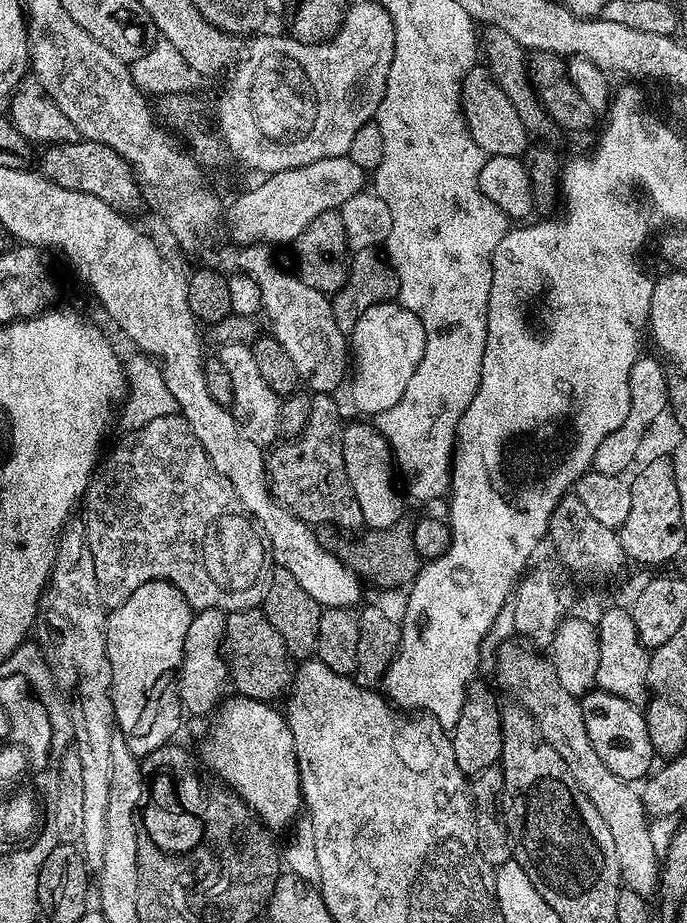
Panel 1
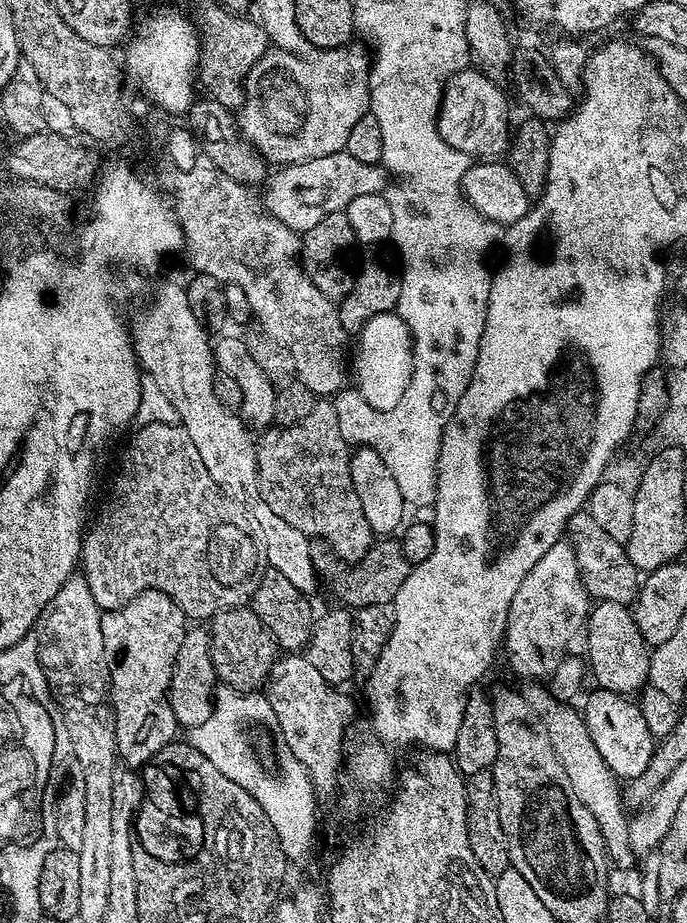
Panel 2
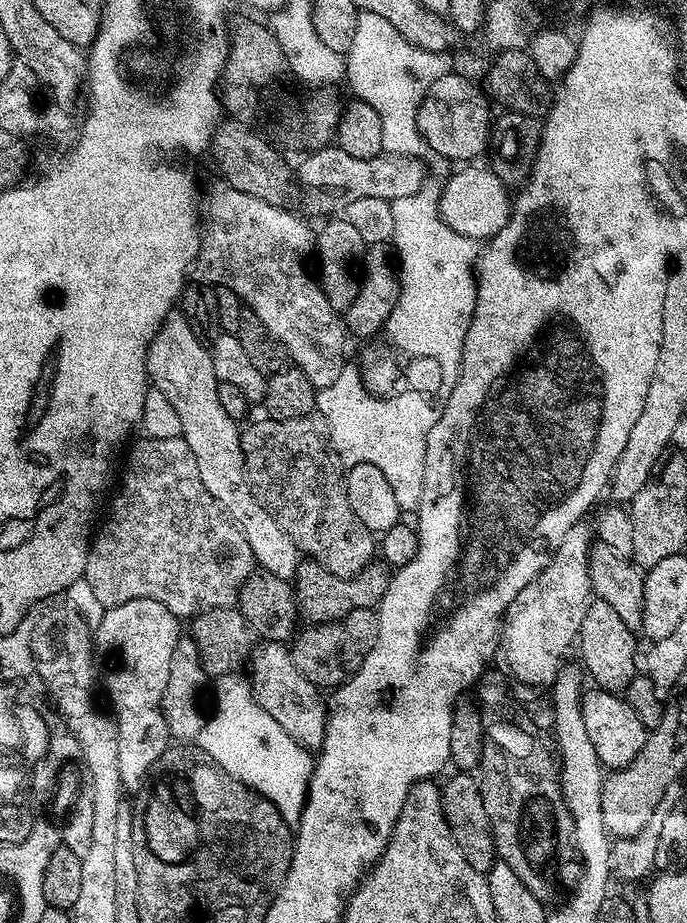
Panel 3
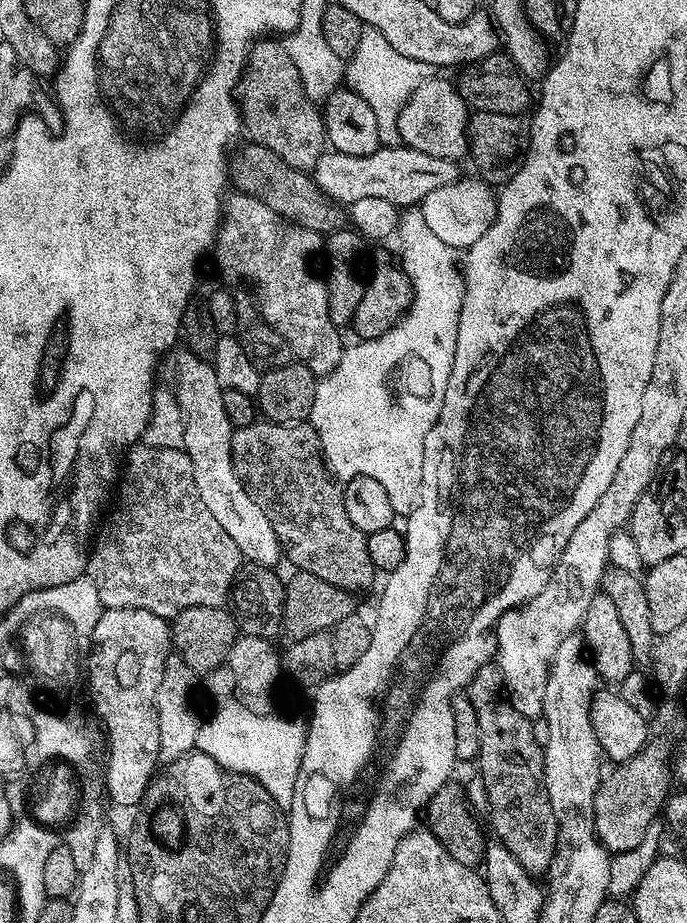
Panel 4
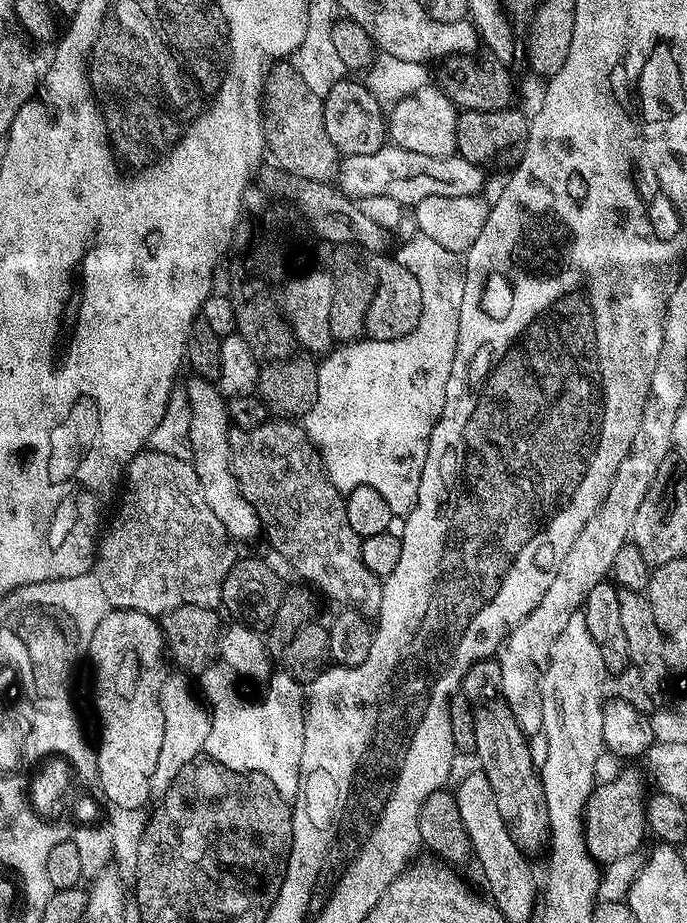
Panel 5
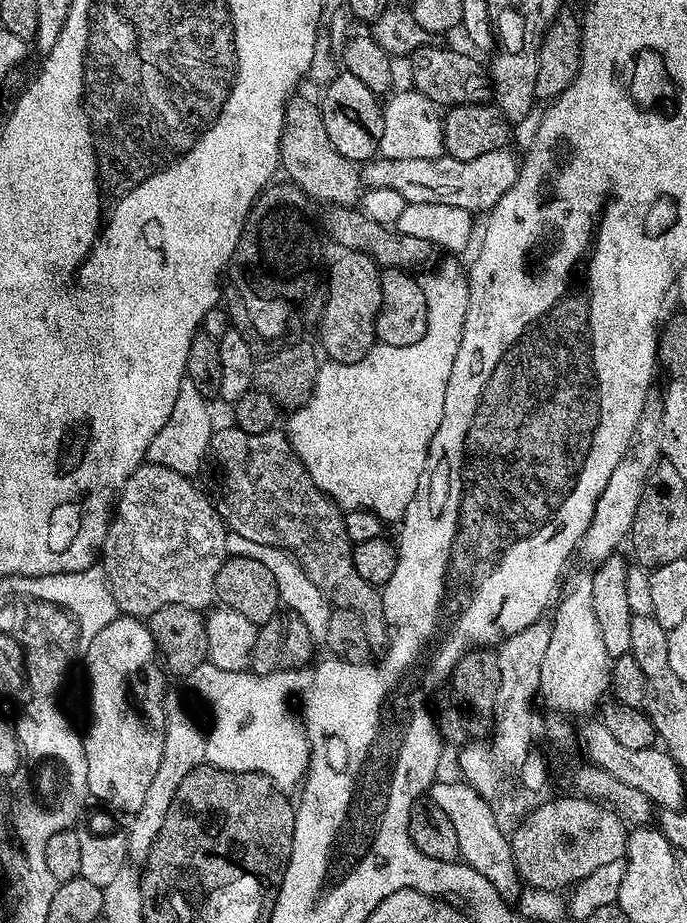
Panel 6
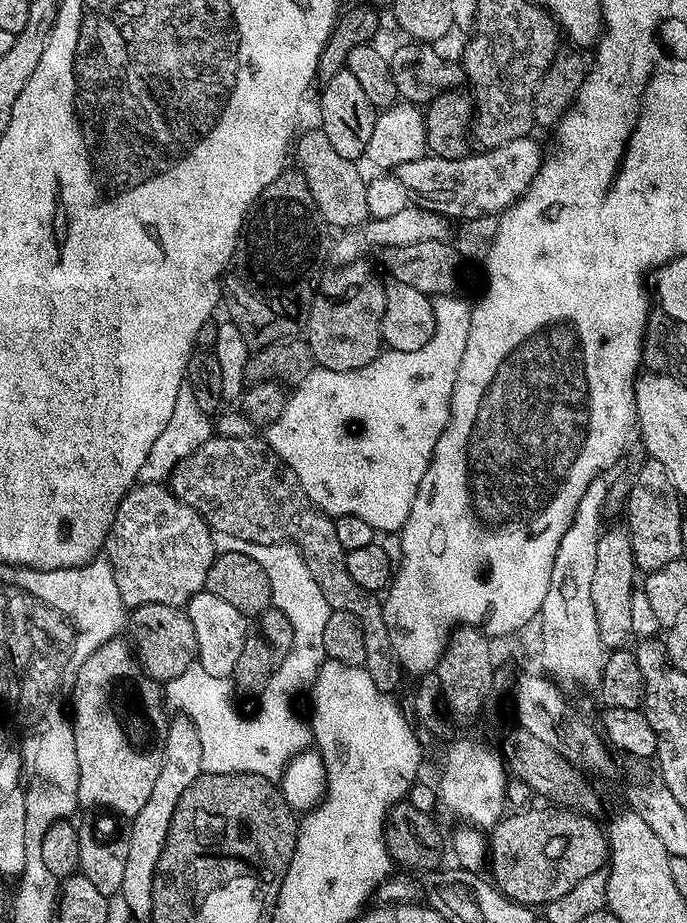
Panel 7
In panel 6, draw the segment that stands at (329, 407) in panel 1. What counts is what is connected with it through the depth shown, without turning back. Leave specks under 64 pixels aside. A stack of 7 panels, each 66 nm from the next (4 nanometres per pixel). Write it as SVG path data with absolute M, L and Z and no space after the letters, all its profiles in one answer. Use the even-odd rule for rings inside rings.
M229 426L213 431L211 455L216 455L224 475L222 516L241 541L249 545L265 544L283 548L295 556L296 563L318 586L329 605L353 612L362 618L368 647L383 653L388 647L388 624L384 621L384 598L377 585L366 582L354 570L353 543L346 534L345 513L308 477L308 471L296 457L283 431L246 434L246 430Z

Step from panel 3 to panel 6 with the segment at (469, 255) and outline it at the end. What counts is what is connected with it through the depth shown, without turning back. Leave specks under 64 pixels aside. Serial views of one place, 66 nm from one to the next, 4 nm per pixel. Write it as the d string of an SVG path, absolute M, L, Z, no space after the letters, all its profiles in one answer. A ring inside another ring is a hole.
M452 268L442 269L437 276L432 272L427 272L423 273L425 276L422 276L420 280L420 289L424 291L426 314L428 315L426 330L422 334L422 338L410 346L402 346L401 348L391 348L385 344L374 346L358 362L350 362L349 364L321 363L319 370L316 372L312 397L301 408L295 409L289 415L292 417L288 420L286 435L288 441L292 444L293 451L296 452L296 457L300 459L304 469L308 471L308 477L314 482L314 486L318 486L325 492L345 513L367 510L377 513L381 521L384 522L388 522L388 520L403 521L406 506L410 506L410 502L418 490L418 478L426 466L428 447L442 422L442 406L446 402L446 382L450 378L450 370L454 366L454 358L458 352L458 342L462 340L462 326L464 325L466 302L468 301L468 281L463 271L455 272Z

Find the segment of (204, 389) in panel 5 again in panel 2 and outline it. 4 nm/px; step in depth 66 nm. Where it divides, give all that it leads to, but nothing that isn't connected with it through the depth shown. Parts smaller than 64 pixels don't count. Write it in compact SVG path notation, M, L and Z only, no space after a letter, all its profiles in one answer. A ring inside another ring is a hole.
M172 280L158 285L152 301L137 314L136 321L131 321L130 335L141 369L158 382L158 390L170 398L170 406L174 406L179 423L186 434L190 434L190 442L198 449L210 478L214 478L221 492L250 517L267 567L278 574L286 574L300 592L312 594L318 573L310 558L309 537L304 536L302 530L294 530L290 522L282 522L260 496L253 437L247 436L246 425L239 415L226 410L214 395L214 348L210 340L208 344L209 333L190 310L185 285Z

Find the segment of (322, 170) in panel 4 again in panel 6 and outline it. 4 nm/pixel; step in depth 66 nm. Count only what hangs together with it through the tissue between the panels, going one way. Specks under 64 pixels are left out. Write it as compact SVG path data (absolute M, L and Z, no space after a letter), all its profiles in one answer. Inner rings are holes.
M507 147L482 154L478 158L456 160L447 154L436 160L402 158L401 160L373 159L362 168L362 180L369 188L396 190L409 204L434 202L442 206L458 206L473 214L487 213L514 186L520 173L521 161Z

